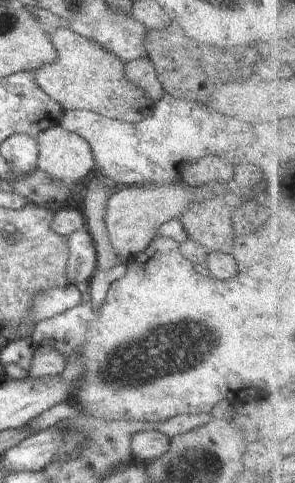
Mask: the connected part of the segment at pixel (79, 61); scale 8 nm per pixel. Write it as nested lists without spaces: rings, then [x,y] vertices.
[[[58,28],[48,33],[52,45],[56,48],[58,61],[55,64],[44,66],[39,70],[33,70],[36,83],[39,88],[49,95],[63,110],[88,110],[95,114],[122,120],[128,123],[138,123],[149,118],[156,109],[156,102],[146,96],[146,94],[133,84],[125,72],[125,65],[112,52],[106,51],[99,43],[86,39],[72,30]]]

